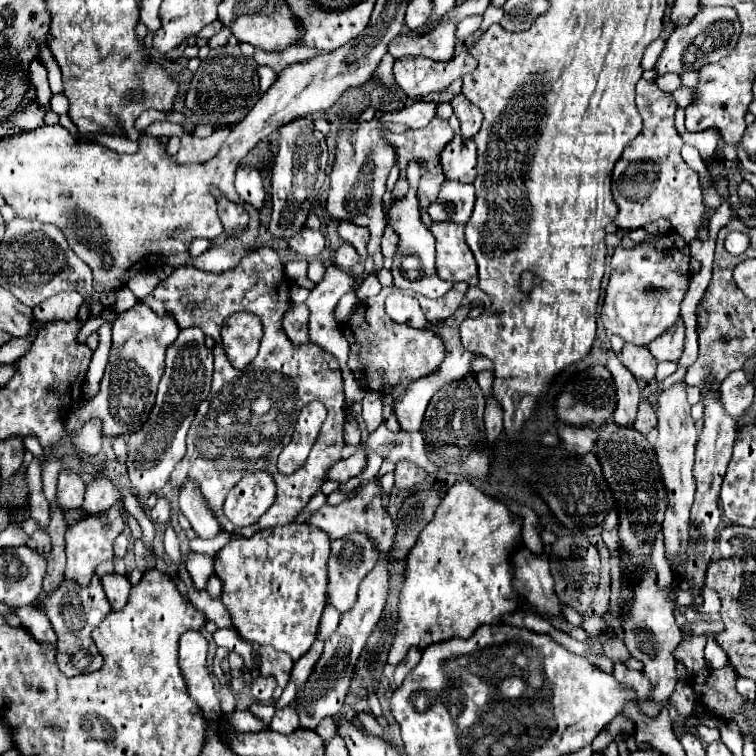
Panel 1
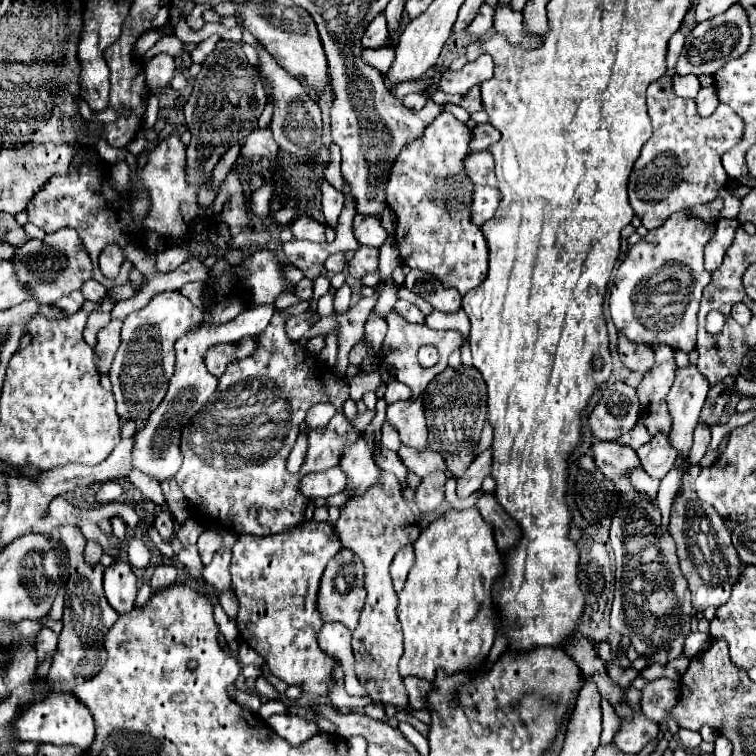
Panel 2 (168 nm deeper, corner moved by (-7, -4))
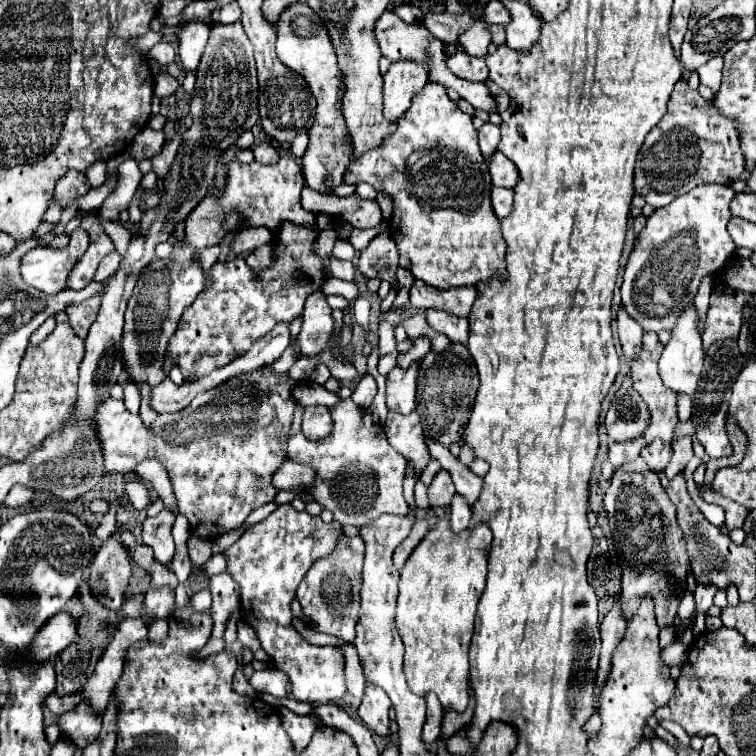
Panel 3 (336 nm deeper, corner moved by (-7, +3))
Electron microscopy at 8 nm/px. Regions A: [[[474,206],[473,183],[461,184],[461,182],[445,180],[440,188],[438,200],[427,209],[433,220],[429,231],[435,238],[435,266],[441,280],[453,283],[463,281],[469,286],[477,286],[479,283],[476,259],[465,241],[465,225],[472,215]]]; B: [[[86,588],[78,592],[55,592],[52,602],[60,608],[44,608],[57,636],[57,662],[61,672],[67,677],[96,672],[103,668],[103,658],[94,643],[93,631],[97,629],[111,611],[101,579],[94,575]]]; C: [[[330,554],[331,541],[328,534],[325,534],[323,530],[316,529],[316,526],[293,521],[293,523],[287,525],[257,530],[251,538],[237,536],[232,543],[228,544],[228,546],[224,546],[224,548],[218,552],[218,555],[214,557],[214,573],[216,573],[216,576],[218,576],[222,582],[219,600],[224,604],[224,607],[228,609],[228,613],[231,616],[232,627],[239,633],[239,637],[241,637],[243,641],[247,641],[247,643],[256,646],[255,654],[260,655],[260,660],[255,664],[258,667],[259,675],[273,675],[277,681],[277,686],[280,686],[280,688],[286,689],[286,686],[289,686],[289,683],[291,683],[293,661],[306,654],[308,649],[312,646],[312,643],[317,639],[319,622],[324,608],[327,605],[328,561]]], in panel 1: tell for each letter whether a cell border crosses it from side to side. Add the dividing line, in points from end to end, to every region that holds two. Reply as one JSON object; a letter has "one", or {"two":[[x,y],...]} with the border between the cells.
{"A":{"two":[[433,222],[452,221],[464,225]]},"B":"one","C":{"two":[[256,646],[259,644],[270,644],[278,650],[286,651],[295,658]]}}

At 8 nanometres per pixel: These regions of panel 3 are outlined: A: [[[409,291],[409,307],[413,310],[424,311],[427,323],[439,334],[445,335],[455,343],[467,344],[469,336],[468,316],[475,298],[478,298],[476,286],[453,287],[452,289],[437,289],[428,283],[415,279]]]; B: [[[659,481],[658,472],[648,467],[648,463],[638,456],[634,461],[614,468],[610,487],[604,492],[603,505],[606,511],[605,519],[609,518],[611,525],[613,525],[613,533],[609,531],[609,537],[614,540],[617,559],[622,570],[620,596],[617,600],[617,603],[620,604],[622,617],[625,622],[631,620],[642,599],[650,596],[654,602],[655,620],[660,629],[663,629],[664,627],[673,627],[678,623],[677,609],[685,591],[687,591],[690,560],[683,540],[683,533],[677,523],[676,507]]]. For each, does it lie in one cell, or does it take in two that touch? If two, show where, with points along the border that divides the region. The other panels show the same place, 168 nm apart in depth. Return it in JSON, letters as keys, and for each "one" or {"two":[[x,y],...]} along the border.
{"A":{"two":[[423,310],[436,308],[467,318]]},"B":"one"}

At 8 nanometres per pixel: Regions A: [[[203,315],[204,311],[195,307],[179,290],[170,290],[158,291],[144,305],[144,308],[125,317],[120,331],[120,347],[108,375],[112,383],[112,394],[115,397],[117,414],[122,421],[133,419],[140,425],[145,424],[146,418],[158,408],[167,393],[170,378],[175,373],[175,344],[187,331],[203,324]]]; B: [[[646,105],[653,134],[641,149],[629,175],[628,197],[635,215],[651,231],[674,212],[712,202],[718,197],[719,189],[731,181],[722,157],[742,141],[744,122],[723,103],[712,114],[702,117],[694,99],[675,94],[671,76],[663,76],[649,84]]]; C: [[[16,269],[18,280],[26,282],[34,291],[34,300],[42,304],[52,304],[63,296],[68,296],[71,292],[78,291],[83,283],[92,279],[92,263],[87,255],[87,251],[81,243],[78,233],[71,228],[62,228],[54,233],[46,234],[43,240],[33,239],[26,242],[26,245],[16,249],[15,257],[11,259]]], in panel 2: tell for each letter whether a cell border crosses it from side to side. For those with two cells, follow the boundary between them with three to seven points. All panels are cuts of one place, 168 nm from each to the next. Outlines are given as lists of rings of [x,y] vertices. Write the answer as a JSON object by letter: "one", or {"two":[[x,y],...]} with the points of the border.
{"A":"one","B":"one","C":"one"}

